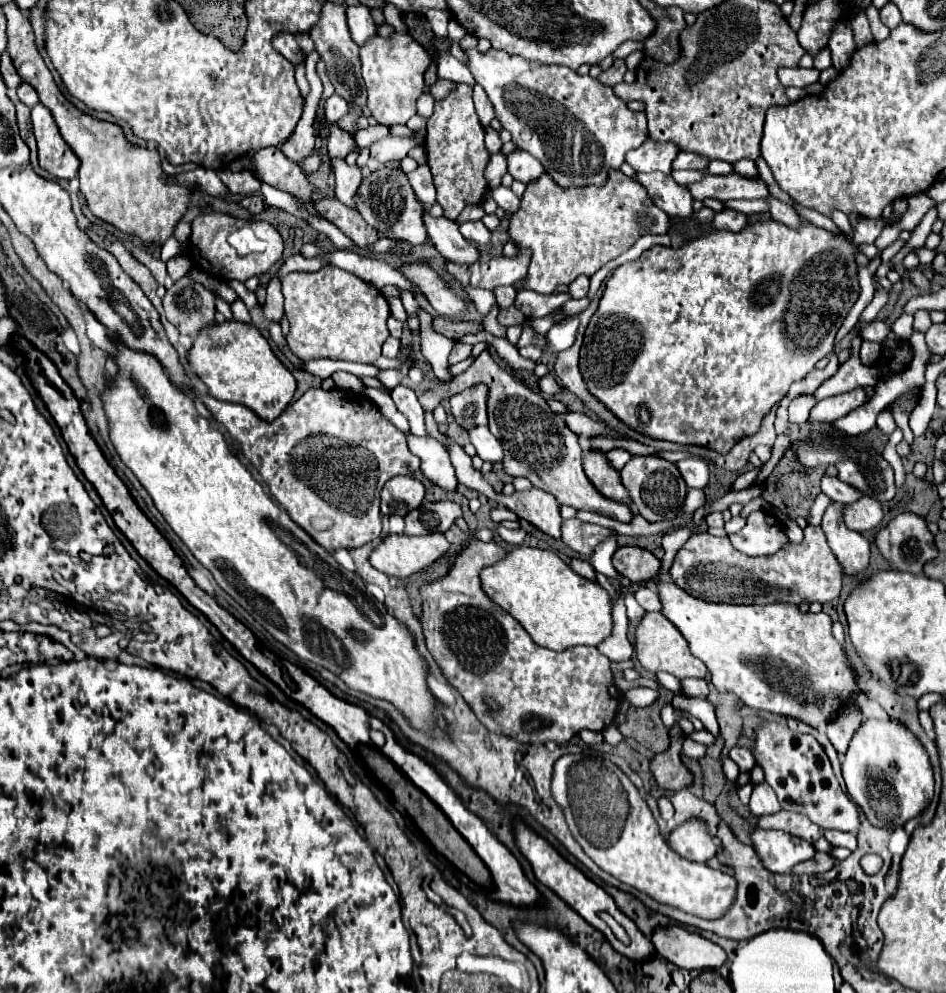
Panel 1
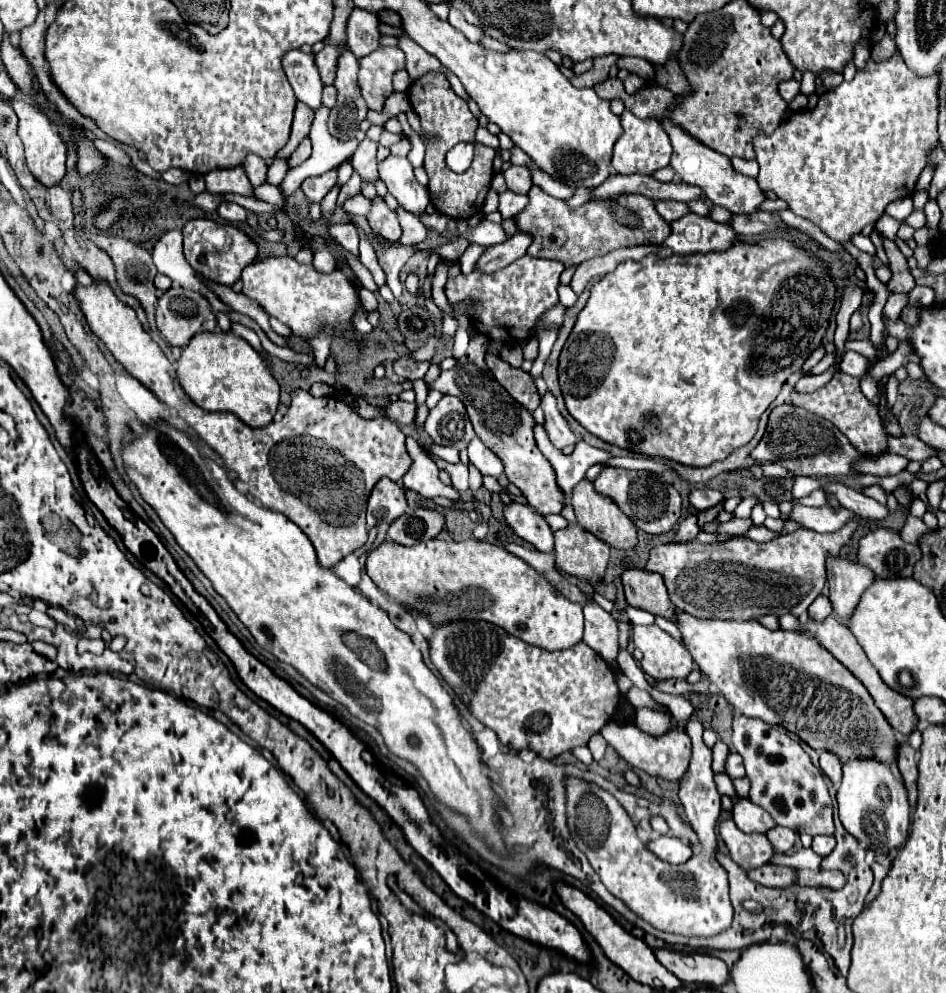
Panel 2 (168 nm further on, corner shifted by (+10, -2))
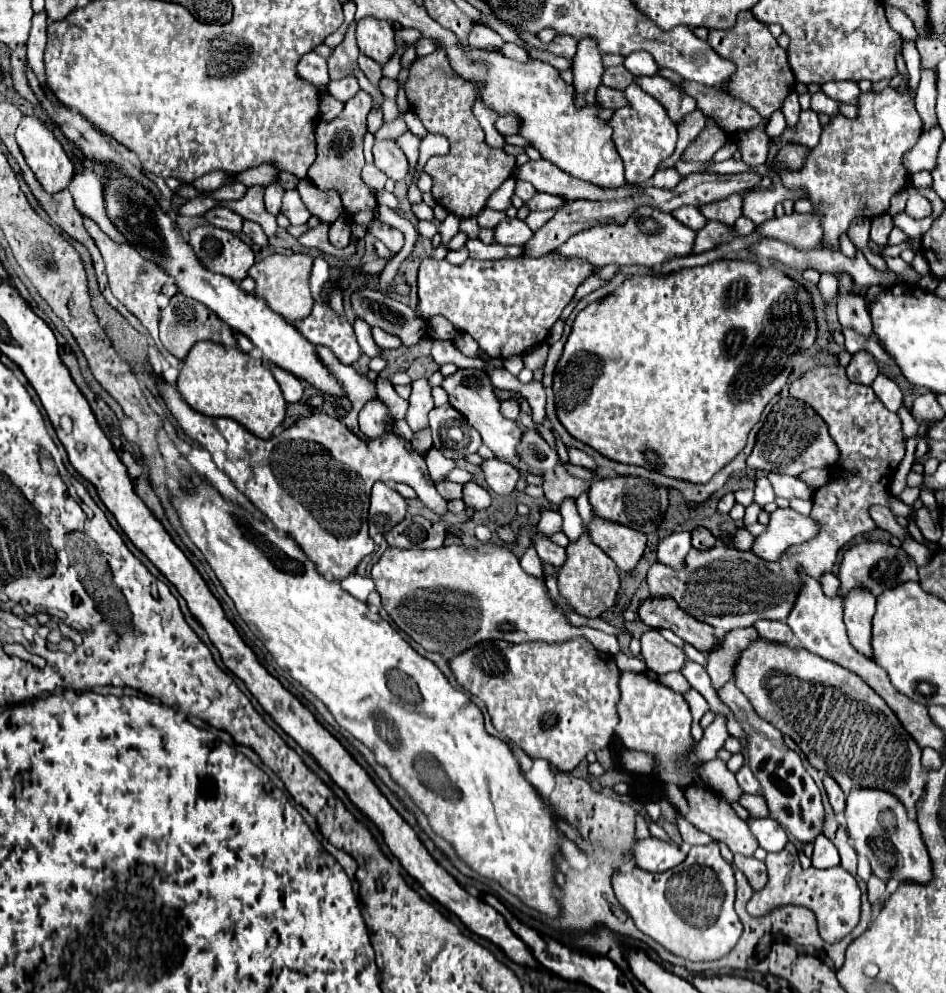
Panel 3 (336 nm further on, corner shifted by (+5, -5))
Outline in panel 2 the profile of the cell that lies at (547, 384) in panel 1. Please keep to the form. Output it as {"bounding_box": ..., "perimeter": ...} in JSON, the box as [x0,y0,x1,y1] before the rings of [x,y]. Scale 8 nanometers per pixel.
{"bounding_box":[542,391,576,449],"perimeter":[[[546,391],[544,397],[542,397],[542,409],[544,409],[544,415],[546,415],[544,429],[548,433],[550,443],[556,449],[564,449],[566,445],[574,445],[576,443],[576,435],[570,431],[568,423],[564,421],[562,413],[558,411],[556,399],[554,399],[554,395],[550,391]]]}

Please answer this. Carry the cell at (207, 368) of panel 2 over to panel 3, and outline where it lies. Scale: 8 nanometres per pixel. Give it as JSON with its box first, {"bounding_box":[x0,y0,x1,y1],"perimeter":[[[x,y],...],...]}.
{"bounding_box":[177,342,285,438],"perimeter":[[[197,342],[183,362],[177,380],[177,392],[199,414],[223,416],[239,422],[257,438],[271,438],[273,430],[285,418],[285,400],[273,374],[261,360],[237,348],[225,348],[215,342]]]}

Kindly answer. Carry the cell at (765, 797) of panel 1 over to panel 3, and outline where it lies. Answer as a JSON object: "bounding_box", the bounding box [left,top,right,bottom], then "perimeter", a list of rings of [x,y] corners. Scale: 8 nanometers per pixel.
{"bounding_box":[749,818,789,852],"perimeter":[[[749,818],[749,828],[765,852],[779,852],[789,842],[787,832],[773,818]]]}

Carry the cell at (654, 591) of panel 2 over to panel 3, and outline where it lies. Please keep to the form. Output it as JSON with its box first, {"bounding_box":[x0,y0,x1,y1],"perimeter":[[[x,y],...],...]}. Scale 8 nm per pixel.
{"bounding_box":[639,598,719,652],"perimeter":[[[649,598],[639,608],[639,618],[643,624],[651,628],[667,628],[673,630],[677,636],[681,636],[687,644],[695,646],[701,652],[711,652],[719,646],[719,640],[715,638],[715,628],[699,622],[691,614],[683,612],[673,598]]]}

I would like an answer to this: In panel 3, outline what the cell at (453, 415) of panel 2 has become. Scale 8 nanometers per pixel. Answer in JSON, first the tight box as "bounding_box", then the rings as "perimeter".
{"bounding_box":[429,404,481,460],"perimeter":[[[443,404],[429,412],[429,426],[433,430],[433,446],[441,450],[445,458],[459,460],[475,454],[481,446],[479,432],[467,424],[451,404]]]}

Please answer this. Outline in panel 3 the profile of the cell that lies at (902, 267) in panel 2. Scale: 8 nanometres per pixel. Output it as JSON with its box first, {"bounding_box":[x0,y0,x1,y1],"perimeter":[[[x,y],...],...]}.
{"bounding_box":[871,214,893,246],"perimeter":[[[883,214],[881,218],[871,218],[871,240],[879,246],[887,246],[887,236],[893,228],[893,218]]]}

